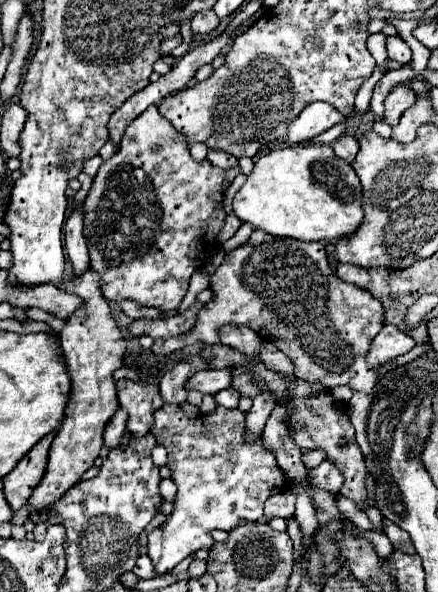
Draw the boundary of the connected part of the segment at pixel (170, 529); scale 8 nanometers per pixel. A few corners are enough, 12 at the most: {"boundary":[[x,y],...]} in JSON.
{"boundary":[[240,410],[154,414],[178,486],[148,536],[158,576],[210,530],[262,520],[288,482]]}

